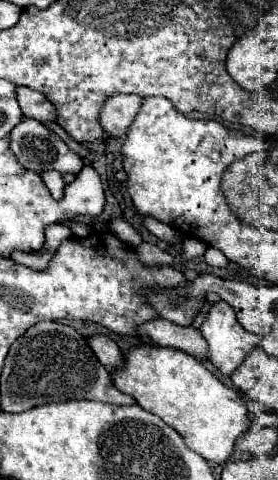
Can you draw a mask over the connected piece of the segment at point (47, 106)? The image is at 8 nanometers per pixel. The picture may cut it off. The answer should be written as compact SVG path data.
M19 87L17 89L17 101L19 101L25 117L37 119L41 123L57 123L55 105L43 93L33 91L29 87Z

